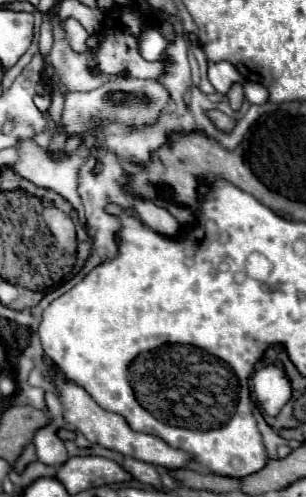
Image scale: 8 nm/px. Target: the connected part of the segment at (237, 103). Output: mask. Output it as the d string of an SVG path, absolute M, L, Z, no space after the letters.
M235 83L235 85L231 87L231 91L227 93L227 97L229 97L229 101L231 101L231 109L233 109L233 111L239 111L239 109L241 109L241 103L243 103L243 87L241 87L239 83Z

